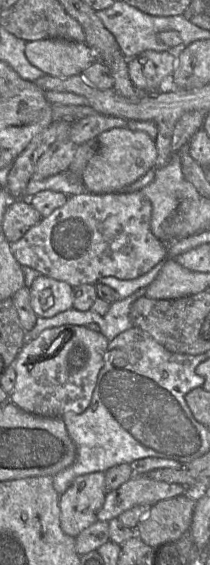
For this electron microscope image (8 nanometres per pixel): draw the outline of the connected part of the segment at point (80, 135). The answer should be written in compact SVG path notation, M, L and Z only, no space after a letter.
M99 113L75 120L71 126L70 139L79 146L96 139L102 132L122 127L127 127L127 120L124 118Z

